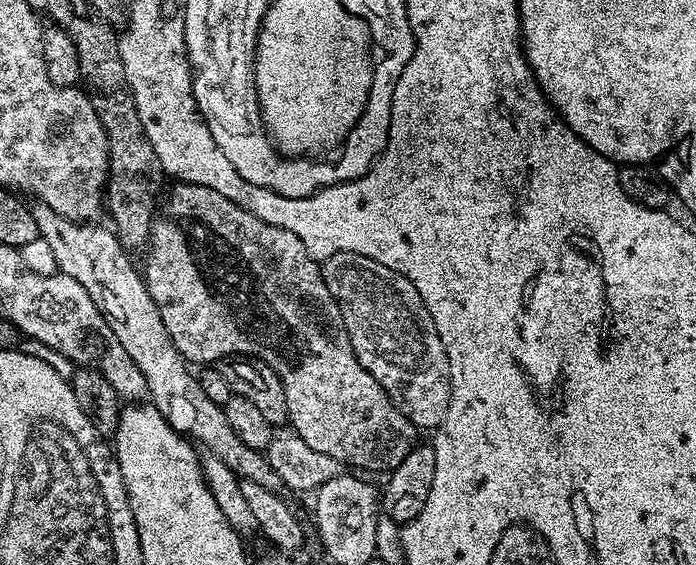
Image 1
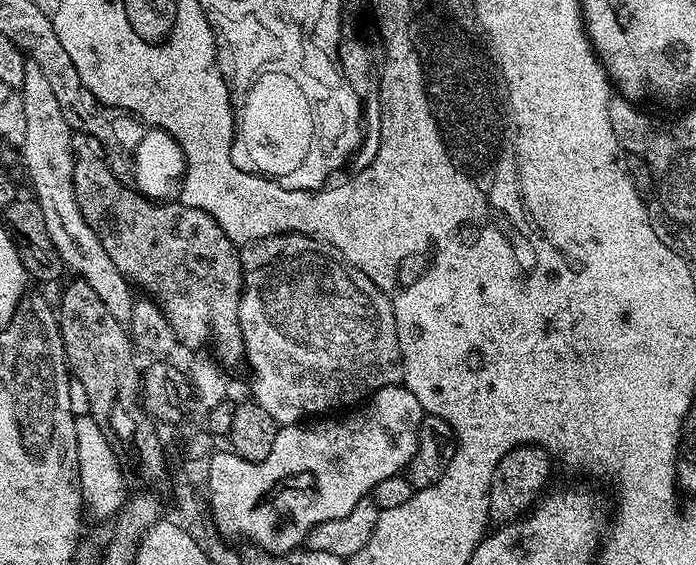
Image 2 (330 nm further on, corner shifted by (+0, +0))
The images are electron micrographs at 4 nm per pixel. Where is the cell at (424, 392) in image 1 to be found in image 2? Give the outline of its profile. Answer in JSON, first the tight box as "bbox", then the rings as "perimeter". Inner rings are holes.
{"bbox":[238,232,404,426],"perimeter":[[[283,232],[281,236],[267,236],[261,240],[251,241],[245,248],[248,249],[240,252],[242,291],[238,306],[238,322],[244,335],[244,360],[252,367],[252,372],[256,375],[256,381],[252,384],[251,399],[258,406],[262,406],[262,410],[266,410],[270,418],[274,418],[277,426],[298,424],[305,418],[312,418],[317,414],[328,414],[333,410],[344,410],[349,406],[359,405],[387,384],[399,384],[403,381],[404,360],[400,357],[400,343],[392,301],[389,300],[386,292],[374,286],[370,278],[366,278],[366,274],[362,274],[360,268],[346,262],[346,258],[342,258],[342,254],[338,254],[338,250],[334,250],[329,244],[324,244],[321,240],[315,240],[309,236],[300,236],[297,232]]]}

